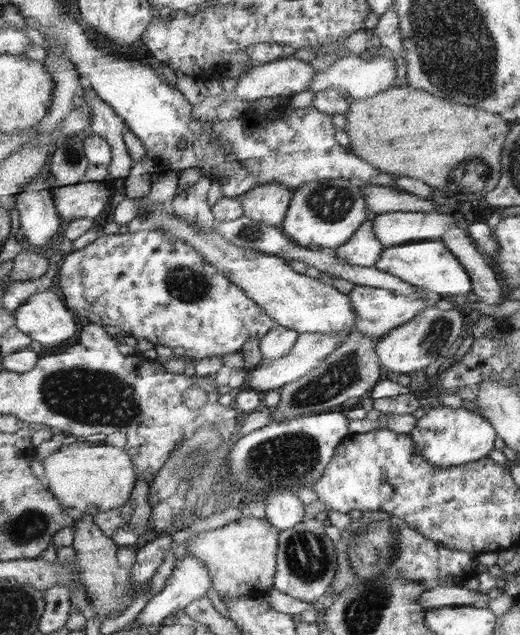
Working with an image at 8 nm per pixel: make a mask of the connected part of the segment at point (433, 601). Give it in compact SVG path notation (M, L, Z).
M442 584L434 589L427 589L422 594L419 601L427 609L443 608L446 606L476 606L477 608L487 608L490 600L489 596L482 594L479 589L469 590L458 584Z

